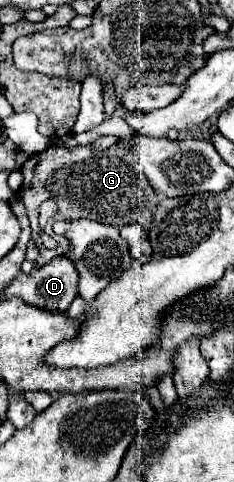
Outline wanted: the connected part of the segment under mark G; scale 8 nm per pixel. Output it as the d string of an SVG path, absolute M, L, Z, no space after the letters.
M115 144L103 152L93 152L87 146L63 148L49 146L45 152L31 156L23 166L23 184L19 188L19 198L25 204L33 240L39 244L37 216L43 200L53 198L59 206L59 218L75 220L75 218L91 218L103 224L125 226L131 222L145 224L151 220L153 210L157 206L157 196L149 186L141 166L131 154L129 146Z

